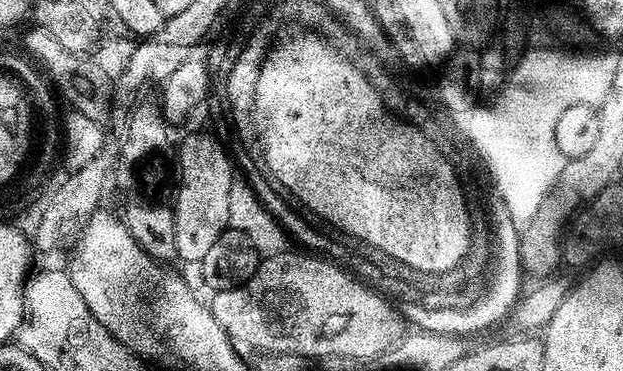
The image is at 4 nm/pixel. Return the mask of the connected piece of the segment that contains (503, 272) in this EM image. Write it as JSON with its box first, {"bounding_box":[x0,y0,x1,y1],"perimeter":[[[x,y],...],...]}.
{"bounding_box":[424,194,525,337],"perimeter":[[[492,194],[491,203],[493,205],[493,215],[491,221],[497,226],[497,238],[495,245],[498,248],[497,267],[495,267],[495,279],[491,289],[485,293],[483,299],[479,299],[479,303],[475,303],[473,309],[467,311],[445,311],[443,315],[435,317],[433,315],[433,307],[425,315],[424,331],[439,332],[442,335],[458,335],[460,337],[469,337],[471,333],[479,333],[495,323],[503,322],[510,316],[512,309],[515,307],[517,300],[523,292],[525,280],[525,272],[521,265],[520,257],[520,228],[516,223],[512,214],[509,213],[508,206],[500,196]]]}

